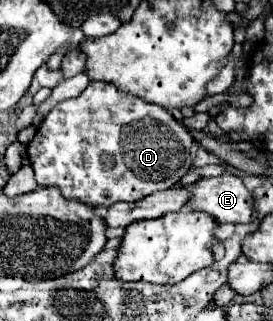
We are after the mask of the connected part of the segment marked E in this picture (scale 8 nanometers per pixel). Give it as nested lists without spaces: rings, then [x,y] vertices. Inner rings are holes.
[[[223,172],[217,178],[197,180],[191,186],[187,206],[207,212],[219,224],[249,224],[257,218],[251,192],[243,186],[243,180],[231,172]]]

